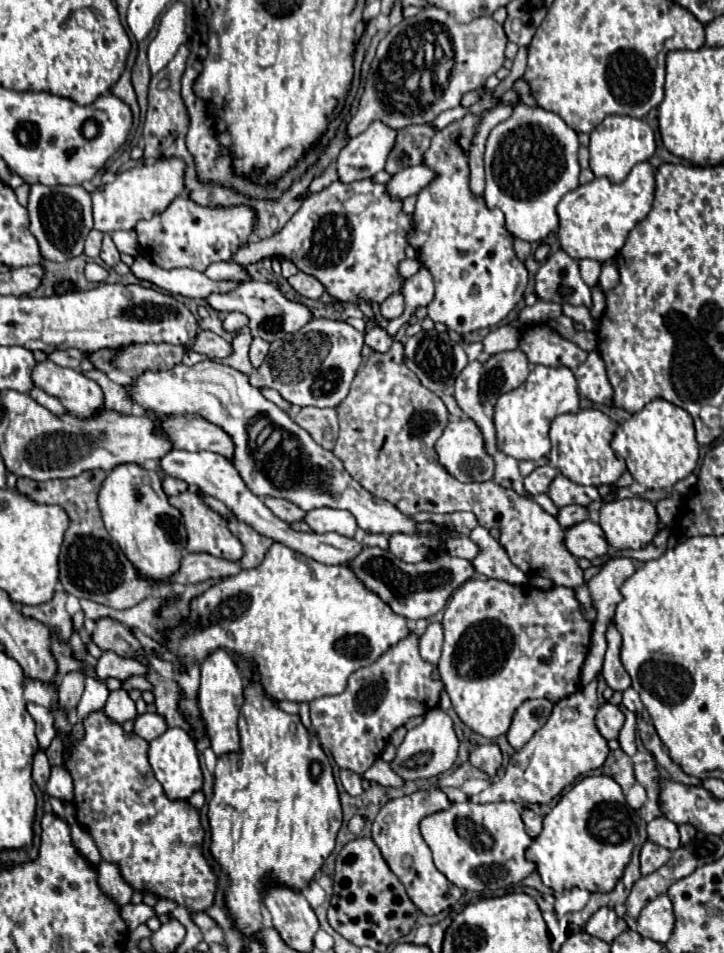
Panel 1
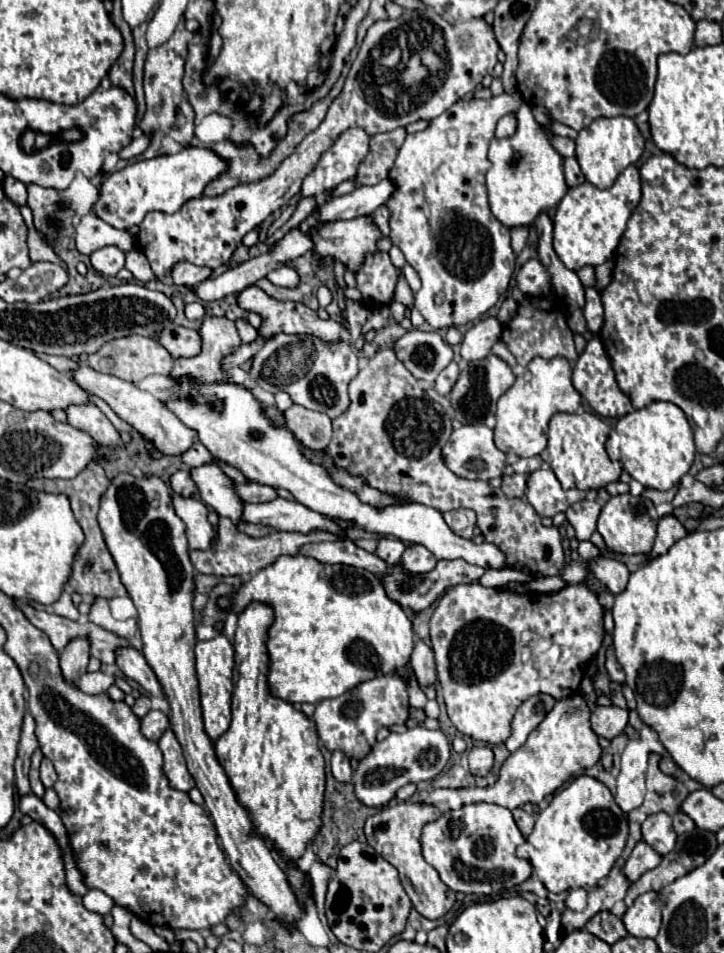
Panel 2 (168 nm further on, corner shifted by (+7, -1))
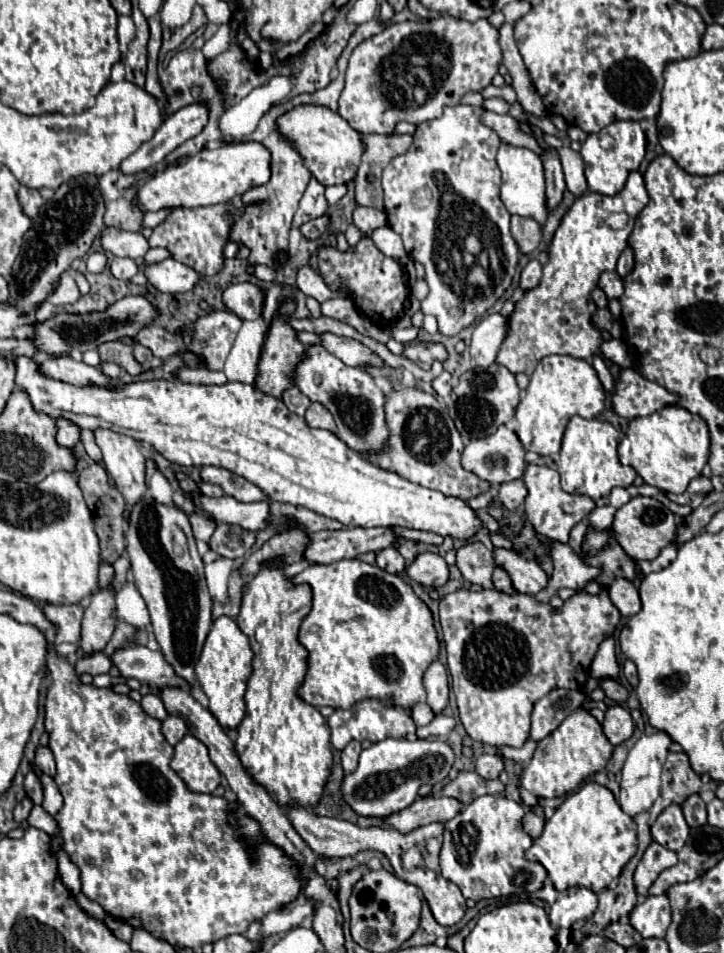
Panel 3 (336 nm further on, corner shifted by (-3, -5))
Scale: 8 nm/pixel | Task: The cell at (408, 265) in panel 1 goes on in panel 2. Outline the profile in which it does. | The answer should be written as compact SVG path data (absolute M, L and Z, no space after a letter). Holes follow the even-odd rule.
M389 253L367 255L363 267L357 271L357 289L371 303L389 303L395 293L395 285L401 269L397 269Z

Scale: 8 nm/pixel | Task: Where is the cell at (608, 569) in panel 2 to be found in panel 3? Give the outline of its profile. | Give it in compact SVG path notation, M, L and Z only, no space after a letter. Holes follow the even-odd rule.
M615 579L615 583L609 587L609 599L621 611L623 617L631 617L641 611L639 591L627 579Z

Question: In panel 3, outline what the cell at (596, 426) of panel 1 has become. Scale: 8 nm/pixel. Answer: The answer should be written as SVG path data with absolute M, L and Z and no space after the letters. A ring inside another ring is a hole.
M579 415L571 417L563 435L561 457L557 463L563 491L585 493L597 501L599 497L607 497L613 487L631 487L637 473L632 467L621 465L617 457L619 437L621 433L607 421L583 419Z

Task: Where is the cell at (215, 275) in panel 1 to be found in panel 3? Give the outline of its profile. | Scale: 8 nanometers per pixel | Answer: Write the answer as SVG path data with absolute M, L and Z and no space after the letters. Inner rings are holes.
M165 259L161 263L151 263L151 265L145 265L141 261L139 267L143 269L147 281L155 289L159 289L161 293L169 293L169 295L191 291L199 281L199 275L191 267L175 259Z

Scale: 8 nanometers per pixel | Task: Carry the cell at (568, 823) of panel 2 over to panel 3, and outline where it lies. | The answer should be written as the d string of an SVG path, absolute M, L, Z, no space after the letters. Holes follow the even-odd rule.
M585 783L577 793L567 797L555 815L547 819L543 833L525 853L529 861L539 861L557 891L567 887L587 887L599 893L629 863L637 851L635 821L623 813L613 793L599 783Z

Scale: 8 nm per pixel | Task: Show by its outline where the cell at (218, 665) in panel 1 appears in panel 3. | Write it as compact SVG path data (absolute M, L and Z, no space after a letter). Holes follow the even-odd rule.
M219 617L213 621L213 627L205 639L205 645L201 649L201 657L195 665L195 681L205 691L209 699L209 711L217 717L221 727L235 729L243 717L245 717L245 689L247 679L251 677L251 661L255 653L251 649L251 643L247 635L237 627L237 623L231 617Z

